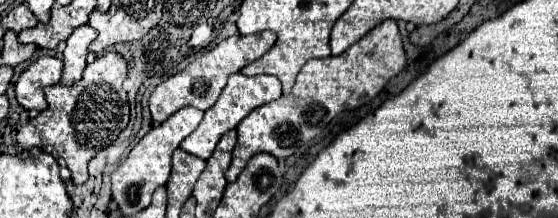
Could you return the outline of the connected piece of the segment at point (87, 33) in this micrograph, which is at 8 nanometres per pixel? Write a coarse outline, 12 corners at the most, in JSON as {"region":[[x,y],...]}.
{"region":[[82,25],[66,39],[62,85],[82,77],[96,31]]}

